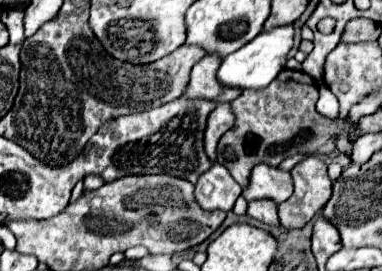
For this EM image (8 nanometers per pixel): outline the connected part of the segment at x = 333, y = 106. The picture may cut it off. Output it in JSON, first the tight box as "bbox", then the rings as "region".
{"bbox":[316,85,338,117],"region":[[[320,85],[320,99],[318,99],[318,105],[316,109],[322,113],[322,115],[328,115],[328,117],[334,117],[338,115],[338,101],[336,101],[336,95],[328,89],[328,85]]]}

